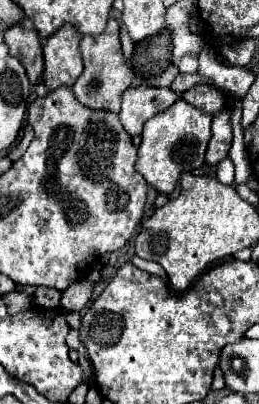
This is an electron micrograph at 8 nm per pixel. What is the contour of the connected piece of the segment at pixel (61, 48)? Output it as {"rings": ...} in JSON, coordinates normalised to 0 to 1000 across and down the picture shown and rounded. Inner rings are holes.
{"rings":[[[247,59],[224,69],[170,114],[170,208],[193,223],[216,223],[224,213],[278,213],[293,193],[317,183],[324,158],[301,124],[317,84],[270,64]]]}

